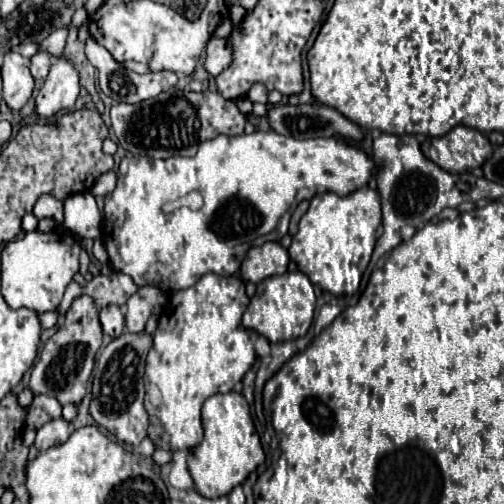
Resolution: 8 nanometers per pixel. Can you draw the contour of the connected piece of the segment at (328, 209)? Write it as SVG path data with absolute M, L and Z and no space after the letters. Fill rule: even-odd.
M363 186L347 196L337 196L333 192L317 194L311 200L309 210L299 220L299 232L293 236L289 256L297 262L299 270L325 292L338 297L351 296L360 286L362 272L359 267L367 267L370 262L379 224L379 192L369 186Z

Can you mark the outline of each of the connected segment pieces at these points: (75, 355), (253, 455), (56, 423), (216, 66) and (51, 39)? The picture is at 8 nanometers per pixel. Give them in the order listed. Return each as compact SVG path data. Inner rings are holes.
M81 296L73 302L69 312L65 314L63 326L47 340L43 346L43 352L39 356L39 362L33 366L29 386L33 394L49 394L57 398L61 404L79 404L85 396L87 380L91 376L95 354L101 348L101 322L99 322L99 306L91 296Z
M239 392L215 394L207 398L203 402L203 430L203 442L191 448L187 456L187 466L195 482L195 490L205 498L227 496L235 486L243 484L243 480L265 460L265 452L249 416L245 398L241 398Z
M57 418L57 420L51 420L51 422L43 424L37 430L37 438L35 438L37 450L41 452L41 450L47 450L47 448L63 444L69 438L69 432L71 432L69 428L71 428L71 424L65 418Z
M211 38L207 44L207 58L205 58L205 70L211 76L217 76L231 64L231 46L225 38Z
M59 28L55 30L51 36L47 36L47 40L41 42L41 50L53 54L53 56L61 56L63 48L65 48L65 40L67 40L67 32L69 28Z

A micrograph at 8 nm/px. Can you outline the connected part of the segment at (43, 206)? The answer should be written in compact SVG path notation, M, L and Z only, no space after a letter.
M43 194L39 196L33 214L41 220L41 218L53 218L57 222L63 222L63 202L53 198L51 194Z

